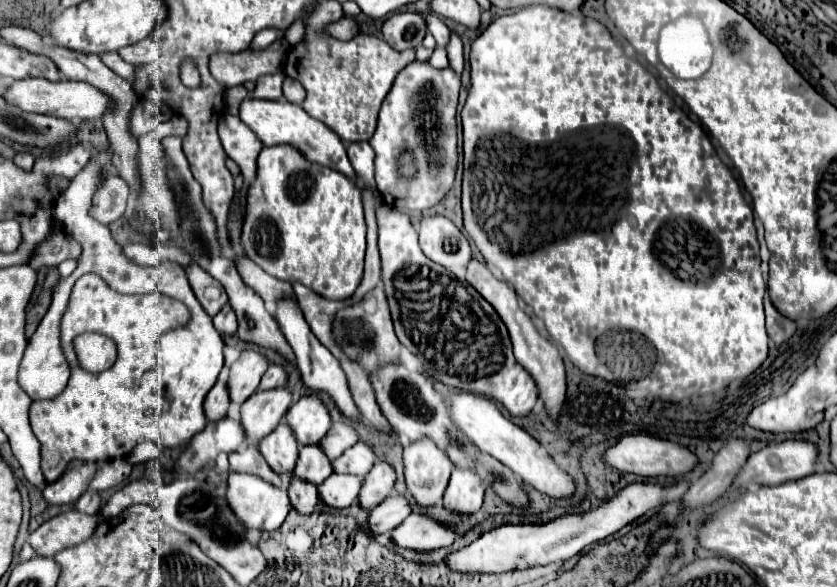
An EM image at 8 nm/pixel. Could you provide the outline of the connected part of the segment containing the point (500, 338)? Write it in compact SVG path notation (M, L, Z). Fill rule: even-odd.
M383 205L377 211L377 223L381 279L385 283L385 293L399 341L423 363L425 371L433 379L495 399L503 403L505 409L515 417L527 415L539 399L539 389L535 379L515 361L507 327L491 303L487 303L467 283L463 307L455 305L455 283L447 277L443 267L431 263L421 253L417 245L417 231L405 213ZM459 357L463 365L457 365Z

